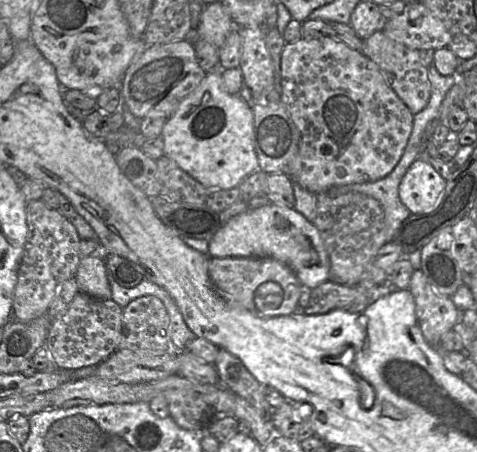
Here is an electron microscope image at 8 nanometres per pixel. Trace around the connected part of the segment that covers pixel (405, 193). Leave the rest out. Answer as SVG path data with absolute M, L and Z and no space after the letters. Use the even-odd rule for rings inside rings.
M418 158L399 185L399 198L412 214L429 213L444 192L446 181L429 163Z

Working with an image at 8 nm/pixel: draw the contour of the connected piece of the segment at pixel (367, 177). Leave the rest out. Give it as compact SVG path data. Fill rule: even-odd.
M330 36L299 39L284 46L281 76L281 98L299 131L298 154L287 175L292 181L319 194L334 186L377 181L392 172L409 140L414 115L372 60Z

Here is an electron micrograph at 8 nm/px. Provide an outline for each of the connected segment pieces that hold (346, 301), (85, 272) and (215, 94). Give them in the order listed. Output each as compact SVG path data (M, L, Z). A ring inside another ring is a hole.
M326 281L311 289L305 315L321 315L335 309L345 309L351 313L362 312L368 307L365 301L371 300L371 297L371 291L366 288Z
M91 255L82 257L75 278L80 292L97 299L111 298L111 287L104 260Z
M219 59L219 64L208 72L201 84L180 103L177 111L164 125L161 136L164 141L164 156L175 161L203 186L227 190L237 187L246 177L258 171L259 167L254 150L253 110L239 94L230 95L223 90L224 69Z

